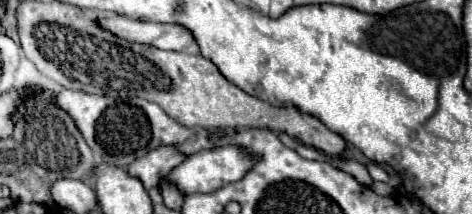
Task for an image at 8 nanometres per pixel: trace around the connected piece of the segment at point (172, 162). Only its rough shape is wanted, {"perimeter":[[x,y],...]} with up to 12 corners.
{"perimeter":[[174,146],[150,150],[128,166],[144,188],[158,186],[186,156]]}

